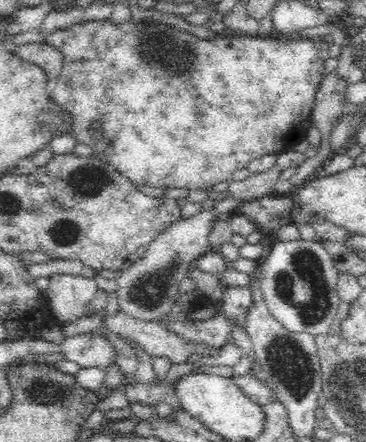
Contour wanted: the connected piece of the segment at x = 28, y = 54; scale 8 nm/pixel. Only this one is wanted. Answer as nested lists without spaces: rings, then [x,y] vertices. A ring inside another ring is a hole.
[[[32,42],[21,44],[16,55],[40,65],[46,74],[46,81],[53,83],[63,68],[62,53],[48,42]]]

